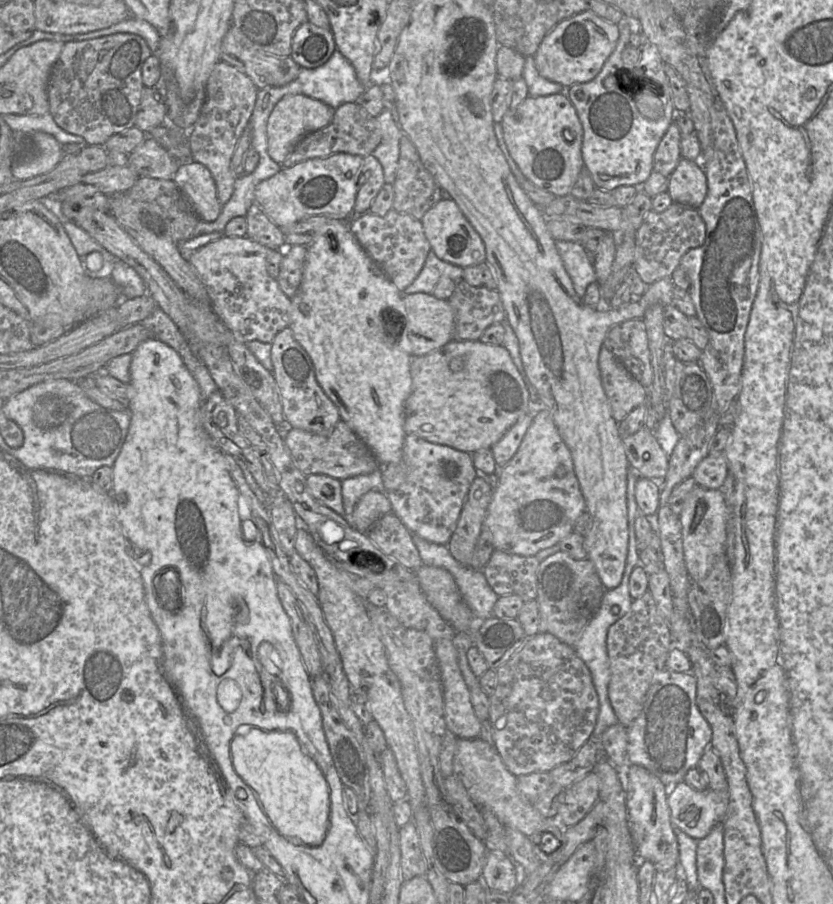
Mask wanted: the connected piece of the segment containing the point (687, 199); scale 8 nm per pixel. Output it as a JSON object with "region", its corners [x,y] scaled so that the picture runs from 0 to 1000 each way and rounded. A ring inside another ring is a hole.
{"region":[[[818,175],[803,195],[801,213],[809,225],[838,231],[849,215],[849,197],[840,179]]]}

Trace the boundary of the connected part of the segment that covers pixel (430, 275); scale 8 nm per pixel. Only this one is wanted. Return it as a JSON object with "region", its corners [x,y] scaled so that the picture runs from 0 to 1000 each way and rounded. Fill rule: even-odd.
{"region":[[[516,278],[510,288],[509,294],[496,313],[490,316],[484,326],[496,324],[515,324],[519,322],[531,306],[544,311],[555,309],[556,296],[527,287],[521,279]]]}

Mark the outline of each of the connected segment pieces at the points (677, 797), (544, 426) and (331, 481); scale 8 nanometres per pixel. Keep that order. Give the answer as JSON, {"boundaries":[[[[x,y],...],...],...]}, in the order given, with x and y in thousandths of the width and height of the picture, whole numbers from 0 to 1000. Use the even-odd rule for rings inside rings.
{"boundaries":[[[[822,864],[815,865],[802,873],[801,889],[807,913],[833,929],[846,927],[863,910],[868,910],[873,899],[875,885],[874,874],[858,875],[849,872],[838,875]]],[[[646,450],[642,454],[639,468],[621,500],[604,517],[597,519],[597,525],[580,577],[580,584],[588,588],[591,602],[597,608],[624,615],[641,615],[652,607],[671,602],[684,592],[689,587],[691,575],[703,565],[702,551],[690,524],[685,501],[655,451]]],[[[370,525],[367,538],[372,546],[387,559],[413,571],[409,531],[393,525]]]]}

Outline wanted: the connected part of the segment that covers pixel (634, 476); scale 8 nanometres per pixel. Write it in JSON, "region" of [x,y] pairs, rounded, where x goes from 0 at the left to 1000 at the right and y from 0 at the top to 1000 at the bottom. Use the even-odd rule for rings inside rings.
{"region":[[[755,515],[753,522],[755,601],[754,601],[754,614],[752,618],[750,633],[748,636],[747,644],[742,649],[737,652],[726,653],[718,674],[707,686],[696,708],[689,715],[691,723],[694,725],[695,728],[699,729],[699,731],[702,733],[702,736],[705,737],[705,739],[709,744],[712,758],[714,760],[718,771],[719,787],[718,787],[715,802],[709,815],[709,817],[713,817],[717,821],[719,821],[719,816],[727,806],[742,800],[742,795],[737,789],[737,785],[732,779],[730,771],[730,758],[732,753],[732,735],[729,722],[729,700],[733,691],[736,691],[744,684],[747,684],[753,679],[760,666],[760,663],[755,656],[755,639],[760,629],[764,626],[768,626],[767,611],[765,607],[765,596],[762,591],[762,575],[766,569],[768,569],[762,551],[762,538],[766,529],[767,525],[765,521]]]}

